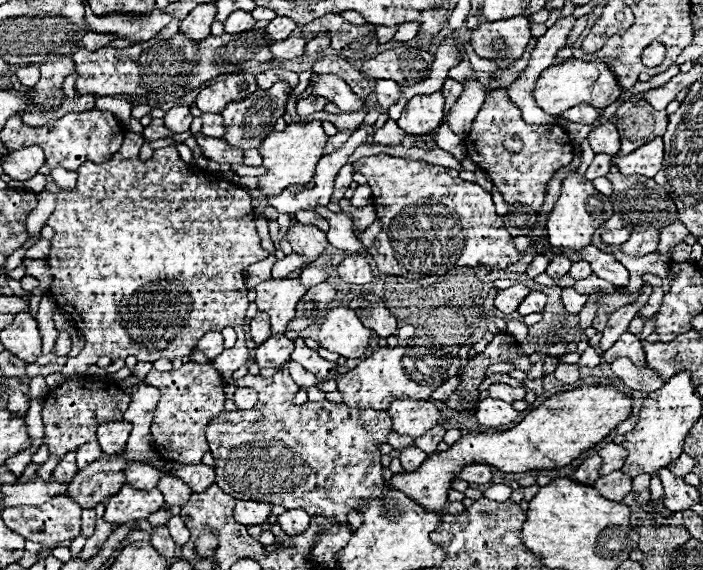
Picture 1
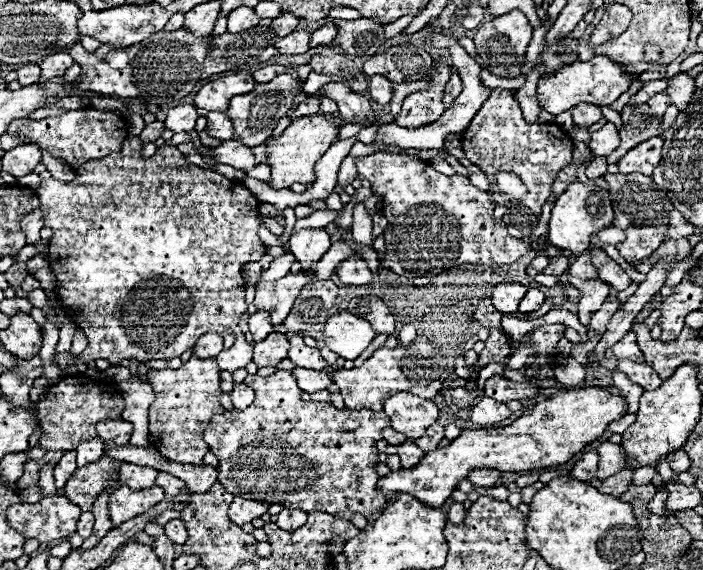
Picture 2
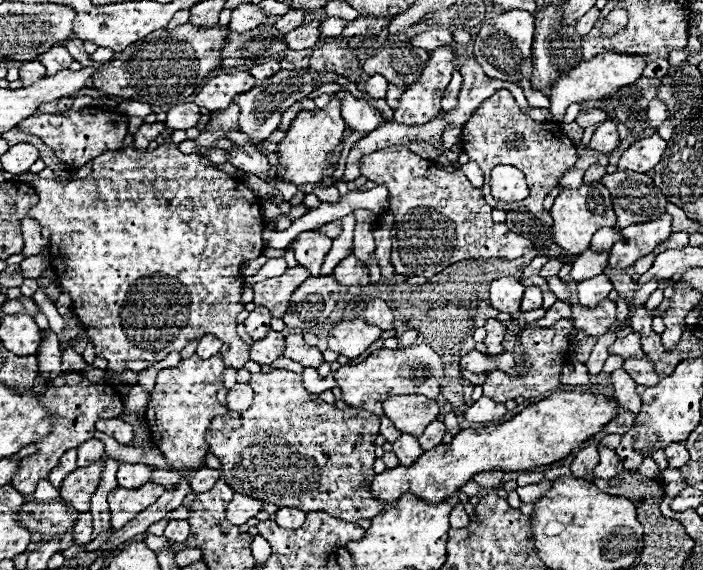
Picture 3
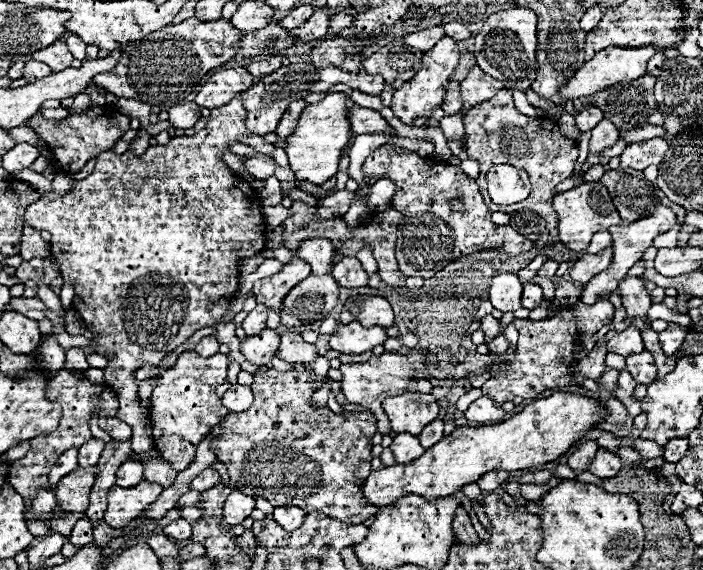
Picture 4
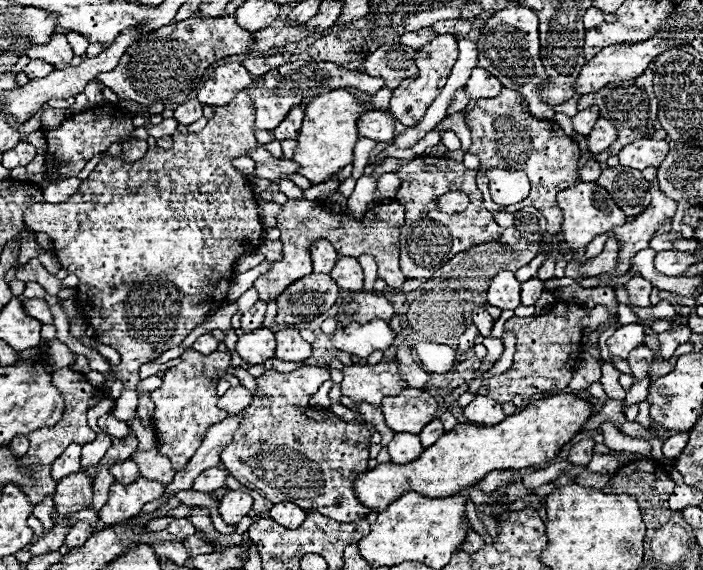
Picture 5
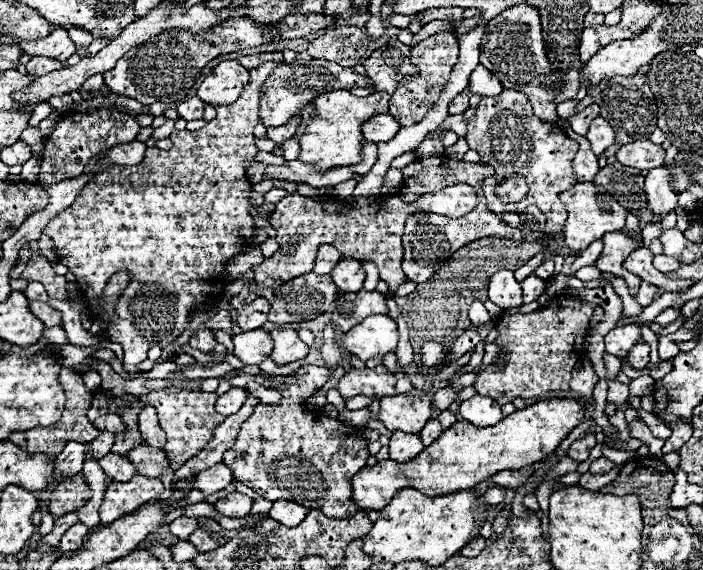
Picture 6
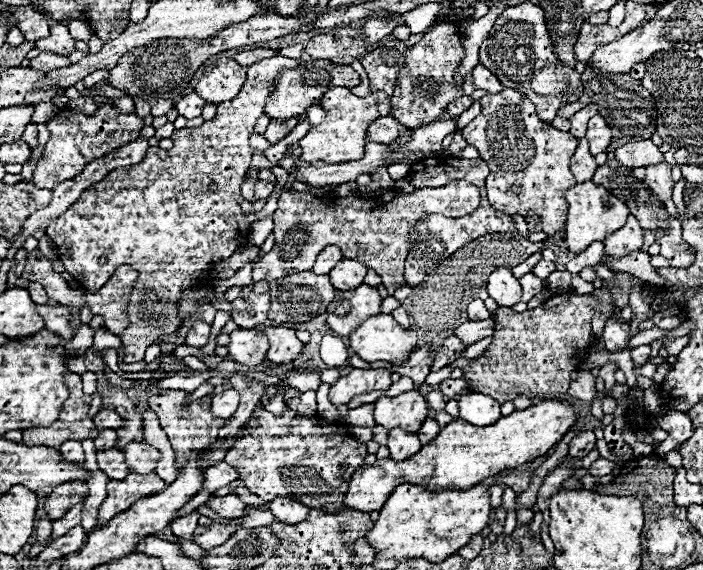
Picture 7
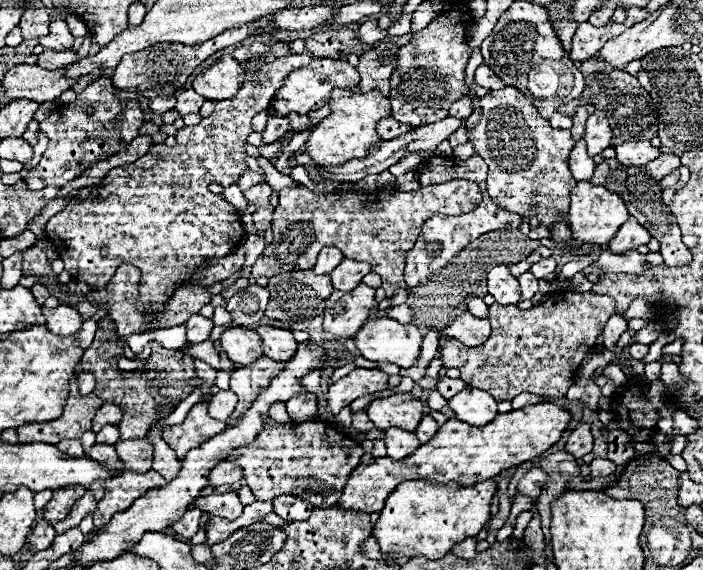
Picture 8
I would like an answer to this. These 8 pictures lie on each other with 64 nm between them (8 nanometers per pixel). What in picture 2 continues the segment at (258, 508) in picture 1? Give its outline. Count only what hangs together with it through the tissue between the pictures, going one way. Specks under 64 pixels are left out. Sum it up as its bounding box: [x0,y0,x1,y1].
[228,498,268,526]

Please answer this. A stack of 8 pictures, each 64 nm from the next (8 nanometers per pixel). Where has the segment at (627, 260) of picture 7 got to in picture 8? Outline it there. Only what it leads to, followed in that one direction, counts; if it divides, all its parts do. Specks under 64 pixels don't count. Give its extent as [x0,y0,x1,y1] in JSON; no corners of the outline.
[594,250,646,274]

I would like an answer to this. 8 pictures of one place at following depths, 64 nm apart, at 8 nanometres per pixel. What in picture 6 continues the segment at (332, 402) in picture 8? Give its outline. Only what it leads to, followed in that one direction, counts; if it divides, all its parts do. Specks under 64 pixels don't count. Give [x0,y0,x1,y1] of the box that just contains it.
[336,366,396,398]

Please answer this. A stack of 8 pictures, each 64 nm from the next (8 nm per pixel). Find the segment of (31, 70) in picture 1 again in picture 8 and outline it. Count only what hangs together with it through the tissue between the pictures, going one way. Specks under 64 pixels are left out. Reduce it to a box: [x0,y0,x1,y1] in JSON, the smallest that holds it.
[36,50,78,70]

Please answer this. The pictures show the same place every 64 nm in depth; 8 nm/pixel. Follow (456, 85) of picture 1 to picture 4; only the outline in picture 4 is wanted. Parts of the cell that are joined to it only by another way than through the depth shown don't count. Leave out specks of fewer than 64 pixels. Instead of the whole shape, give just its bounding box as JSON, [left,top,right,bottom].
[442,80,462,116]

